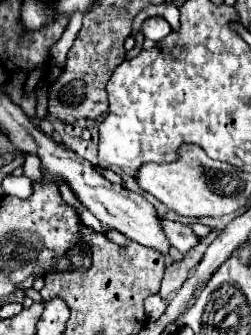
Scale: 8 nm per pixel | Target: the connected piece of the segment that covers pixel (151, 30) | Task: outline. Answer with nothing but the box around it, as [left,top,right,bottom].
[138,17,172,43]

